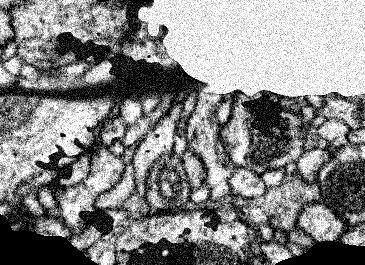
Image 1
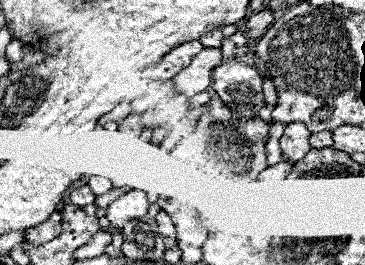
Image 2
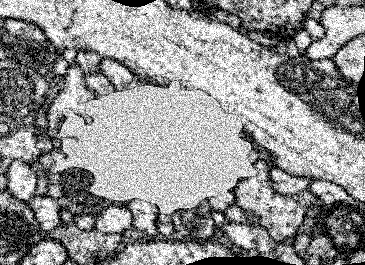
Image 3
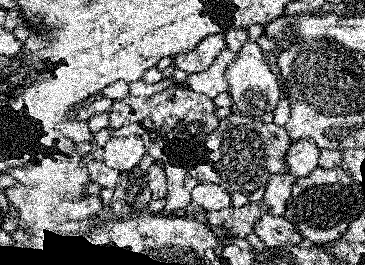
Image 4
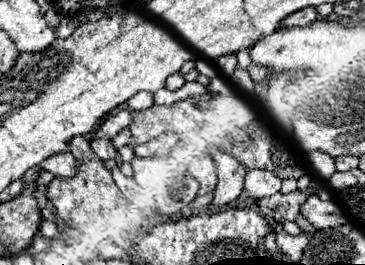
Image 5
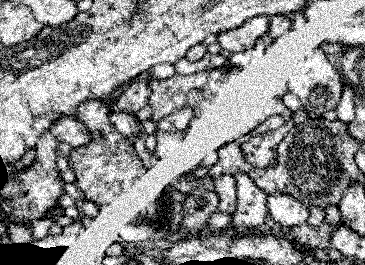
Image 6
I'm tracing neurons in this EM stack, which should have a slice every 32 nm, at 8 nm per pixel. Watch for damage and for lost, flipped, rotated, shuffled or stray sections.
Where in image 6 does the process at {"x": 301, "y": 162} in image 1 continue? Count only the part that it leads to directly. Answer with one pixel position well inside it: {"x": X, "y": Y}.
{"x": 355, "y": 212}

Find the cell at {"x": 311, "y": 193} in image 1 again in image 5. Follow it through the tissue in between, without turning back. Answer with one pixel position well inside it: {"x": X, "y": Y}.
{"x": 280, "y": 207}

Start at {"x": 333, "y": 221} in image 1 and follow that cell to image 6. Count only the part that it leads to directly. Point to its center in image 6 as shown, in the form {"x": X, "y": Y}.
{"x": 348, "y": 242}

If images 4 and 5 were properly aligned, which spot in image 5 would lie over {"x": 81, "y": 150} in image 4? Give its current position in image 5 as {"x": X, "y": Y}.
{"x": 110, "y": 166}

